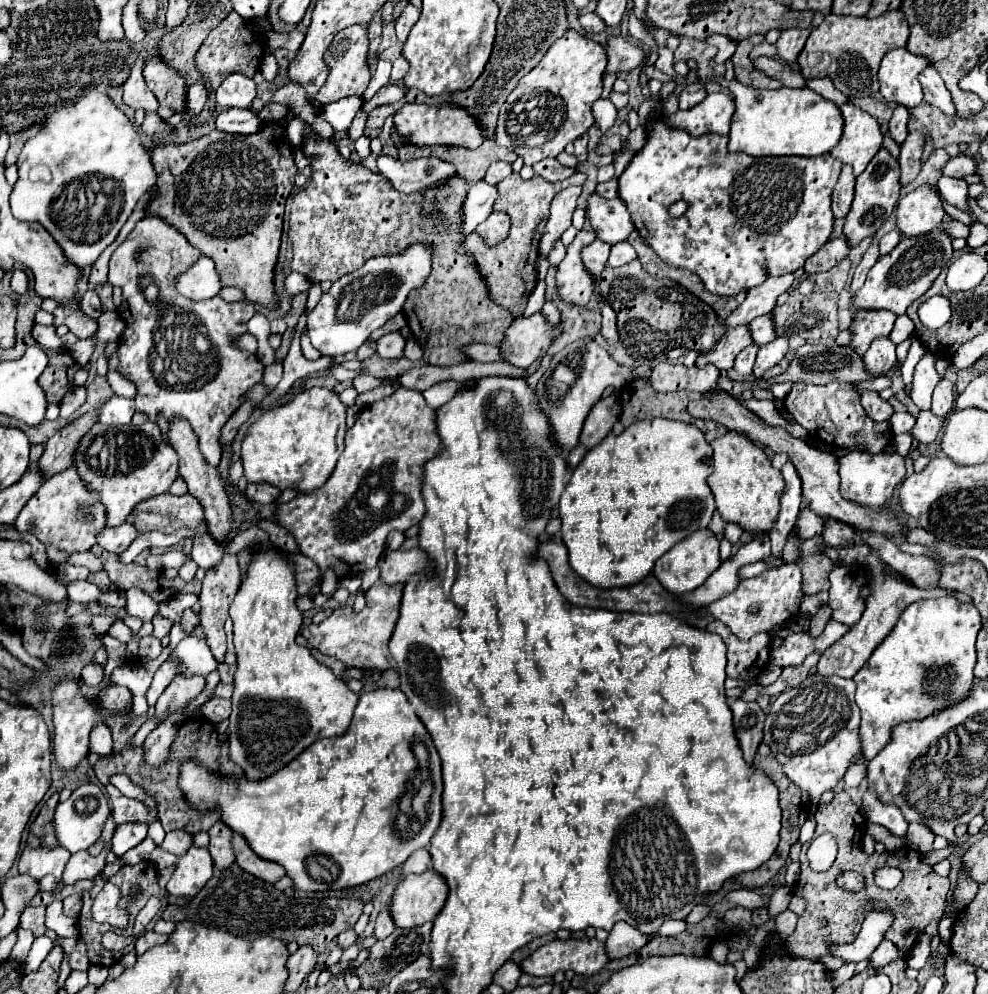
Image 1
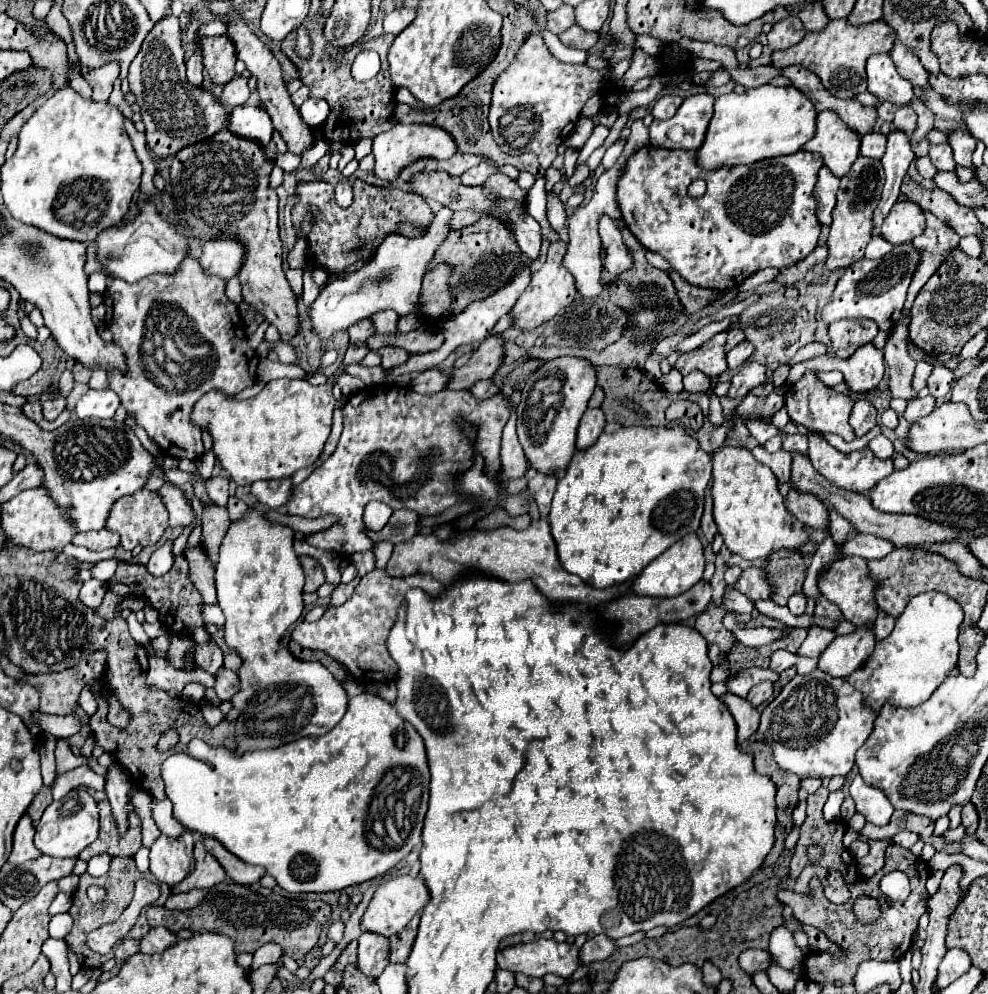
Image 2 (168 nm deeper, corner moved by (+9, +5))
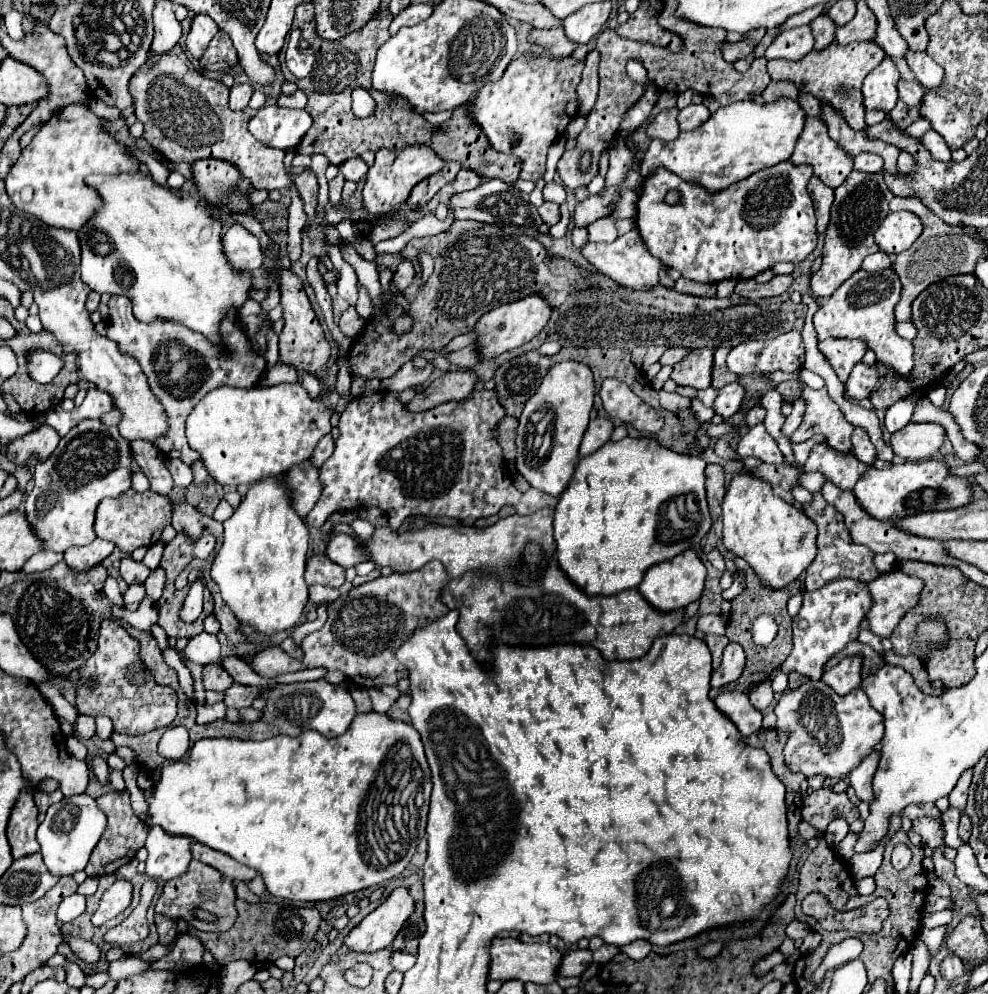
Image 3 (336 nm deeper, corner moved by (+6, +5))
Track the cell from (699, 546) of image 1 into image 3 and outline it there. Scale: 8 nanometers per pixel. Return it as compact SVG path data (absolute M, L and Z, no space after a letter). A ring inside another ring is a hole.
M689 549L687 553L681 553L679 557L665 561L663 565L653 565L651 569L647 569L647 577L641 581L639 591L647 599L647 603L651 603L651 607L655 607L657 611L669 613L697 601L703 593L705 577L707 577L707 571L705 571L703 561L693 549Z

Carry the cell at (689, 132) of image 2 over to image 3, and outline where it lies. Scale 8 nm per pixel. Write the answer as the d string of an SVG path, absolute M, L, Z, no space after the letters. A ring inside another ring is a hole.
M689 105L679 111L679 129L681 131L697 129L699 125L703 125L703 121L707 121L709 115L711 113L705 105Z

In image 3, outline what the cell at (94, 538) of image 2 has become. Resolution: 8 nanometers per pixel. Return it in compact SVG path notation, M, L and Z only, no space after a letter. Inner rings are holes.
M95 539L91 545L67 549L63 553L63 561L73 571L89 571L95 565L99 565L105 557L109 557L113 549L115 549L115 545L111 545L111 543L103 541L103 539Z

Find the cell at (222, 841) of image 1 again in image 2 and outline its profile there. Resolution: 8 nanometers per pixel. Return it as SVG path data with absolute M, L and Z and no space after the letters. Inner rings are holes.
M198 835L198 841L194 845L194 859L196 859L196 869L176 887L172 887L172 893L180 891L190 891L190 889L206 889L212 887L220 881L224 881L224 867L212 857L206 847L204 847L204 835Z

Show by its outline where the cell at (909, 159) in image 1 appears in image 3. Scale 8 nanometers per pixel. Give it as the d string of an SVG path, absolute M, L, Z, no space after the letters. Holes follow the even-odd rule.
M899 79L897 83L897 91L899 91L899 99L903 99L907 103L907 107L915 107L919 105L925 89L915 83L915 81L905 81L905 79Z

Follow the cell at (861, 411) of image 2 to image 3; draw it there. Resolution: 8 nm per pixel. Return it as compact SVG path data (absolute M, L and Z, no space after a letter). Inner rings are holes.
M859 427L853 431L853 455L865 465L873 465L875 461L875 447L869 441L869 435Z

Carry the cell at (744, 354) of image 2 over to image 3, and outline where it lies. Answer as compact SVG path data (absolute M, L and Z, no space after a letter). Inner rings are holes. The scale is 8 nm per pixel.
M787 331L775 339L745 341L727 355L727 369L737 375L769 373L775 369L793 373L803 369L805 345L801 331Z

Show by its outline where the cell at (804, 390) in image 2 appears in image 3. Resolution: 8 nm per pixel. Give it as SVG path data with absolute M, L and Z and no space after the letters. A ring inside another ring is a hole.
M805 387L801 397L807 399L807 411L803 415L803 423L789 437L789 441L795 445L795 443L809 439L815 433L821 433L827 437L827 443L833 449L837 449L841 453L849 453L851 451L851 433L855 427L845 421L837 403L827 395L827 389L815 391L815 389Z

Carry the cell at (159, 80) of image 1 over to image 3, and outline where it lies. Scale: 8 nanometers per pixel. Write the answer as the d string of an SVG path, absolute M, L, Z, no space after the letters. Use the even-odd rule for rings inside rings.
M177 45L177 49L171 49L171 53L167 53L167 57L163 57L163 61L159 61L159 65L155 65L155 69L151 69L151 73L147 73L147 65L143 65L143 69L139 69L139 73L135 73L135 77L131 77L131 95L133 95L133 105L135 105L135 115L137 119L145 125L145 141L159 151L167 161L171 163L195 163L199 159L223 159L231 165L235 165L243 177L247 177L253 185L253 189L265 189L265 191L273 191L273 189L283 189L283 187L295 187L299 191L299 197L303 201L303 209L307 213L307 223L303 227L303 231L307 231L313 225L313 217L315 217L315 207L317 207L317 177L313 171L303 171L299 175L291 175L283 163L283 153L279 153L279 149L267 149L265 145L259 145L255 141L255 137L251 137L247 125L251 115L245 111L231 111L227 101L229 101L229 87L225 87L219 81L207 79L205 75L197 75L195 67L189 63L187 55L181 51L181 47Z

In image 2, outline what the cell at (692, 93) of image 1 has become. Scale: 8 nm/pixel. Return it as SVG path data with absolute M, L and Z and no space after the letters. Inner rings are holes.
M662 95L654 107L652 107L652 115L656 119L668 119L668 117L674 117L674 113L678 111L682 103L682 97L680 95Z

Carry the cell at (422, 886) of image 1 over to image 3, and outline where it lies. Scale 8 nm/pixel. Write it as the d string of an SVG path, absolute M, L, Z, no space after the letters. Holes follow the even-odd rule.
M397 887L373 913L345 937L345 947L355 953L375 953L391 945L403 923L413 913L415 901L405 887Z

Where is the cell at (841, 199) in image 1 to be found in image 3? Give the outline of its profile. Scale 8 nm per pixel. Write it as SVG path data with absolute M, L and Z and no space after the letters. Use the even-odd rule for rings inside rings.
M811 177L809 185L807 185L807 191L813 199L815 213L817 213L817 233L823 235L825 229L827 229L827 223L829 223L829 209L831 209L831 203L833 203L833 189L823 185L823 181L819 183L819 177Z

